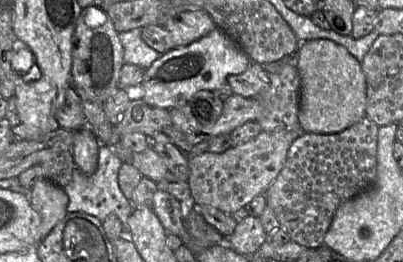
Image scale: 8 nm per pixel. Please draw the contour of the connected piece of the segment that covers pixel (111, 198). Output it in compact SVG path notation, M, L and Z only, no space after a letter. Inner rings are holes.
M100 144L96 171L92 175L85 175L78 168L75 168L71 181L62 189L69 199L67 213L84 212L96 217L100 222L110 214L116 215L122 224L122 238L131 240L128 218L134 208L119 188L118 172L122 163L123 161L119 156L112 152L109 147Z

